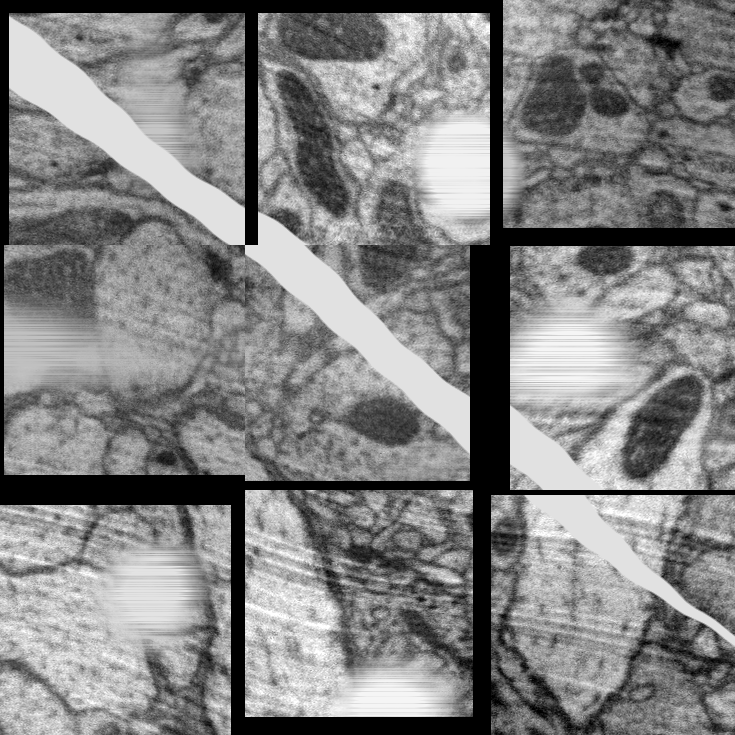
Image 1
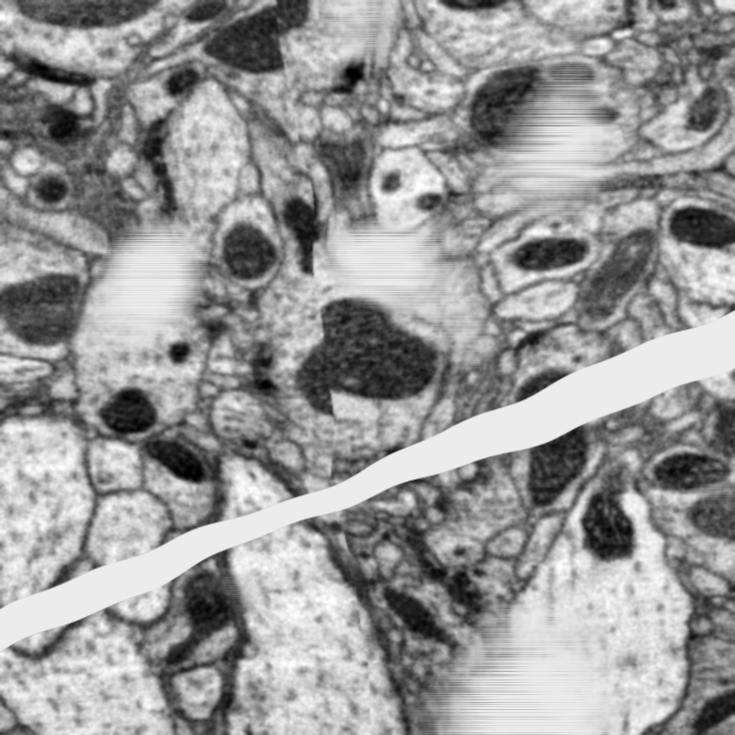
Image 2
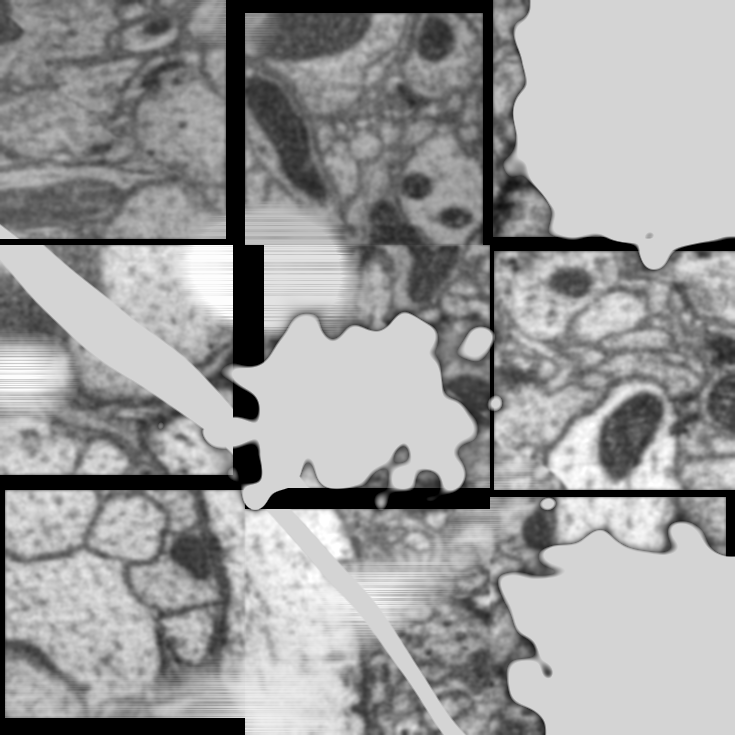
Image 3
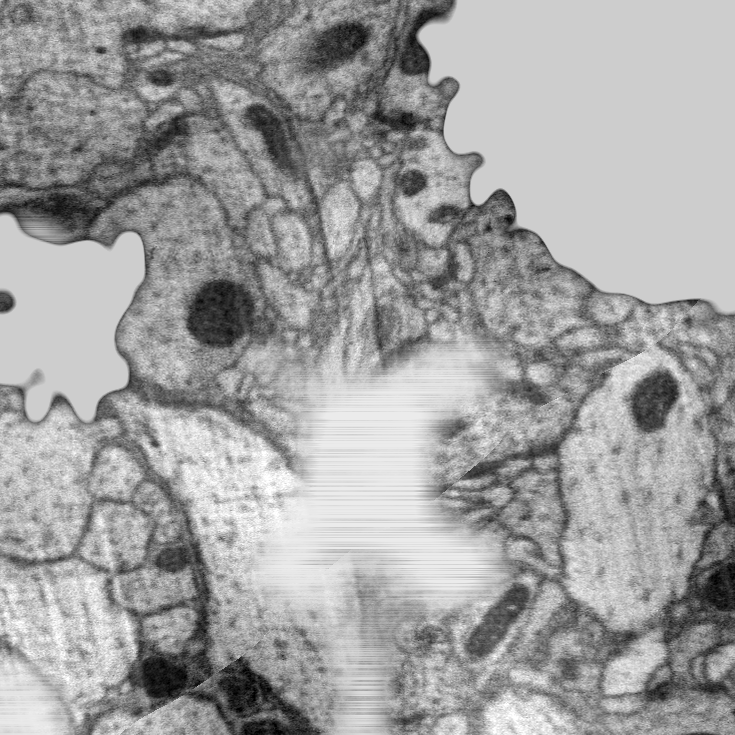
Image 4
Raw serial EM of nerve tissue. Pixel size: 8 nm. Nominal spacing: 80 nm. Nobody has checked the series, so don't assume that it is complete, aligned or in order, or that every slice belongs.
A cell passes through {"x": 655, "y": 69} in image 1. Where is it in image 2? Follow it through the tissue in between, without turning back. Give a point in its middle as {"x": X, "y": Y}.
{"x": 642, "y": 62}

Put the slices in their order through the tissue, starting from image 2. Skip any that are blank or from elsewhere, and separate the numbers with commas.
2, 1, 3, 4

